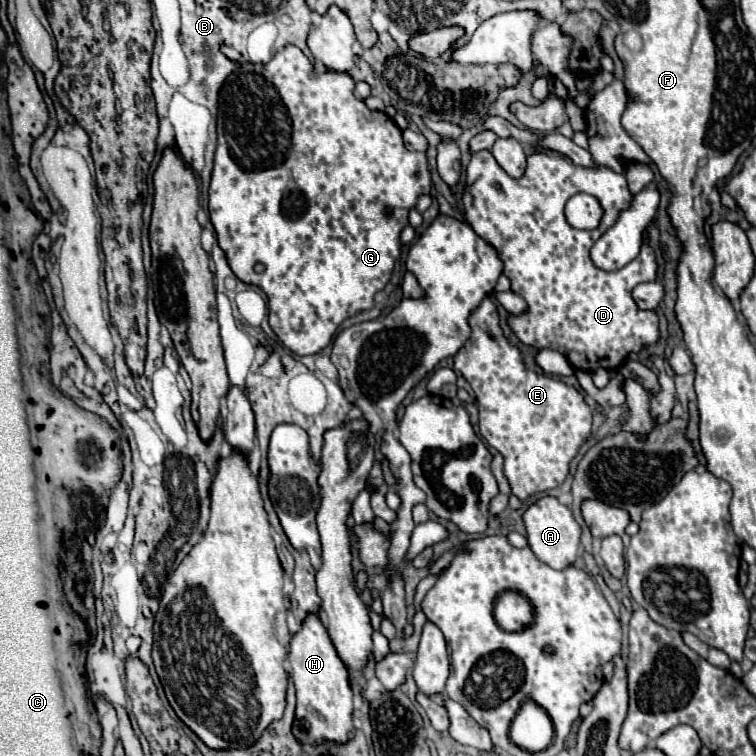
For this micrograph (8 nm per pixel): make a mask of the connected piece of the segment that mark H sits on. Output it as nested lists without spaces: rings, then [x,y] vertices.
[[[309,613],[301,625],[301,631],[293,635],[289,663],[297,691],[297,721],[293,725],[297,739],[301,739],[305,745],[313,745],[325,739],[339,743],[351,739],[351,713],[355,693],[353,685],[349,685],[349,669],[345,669],[345,663],[341,657],[337,657],[337,649],[333,649],[333,641],[329,641],[329,633],[319,615]]]

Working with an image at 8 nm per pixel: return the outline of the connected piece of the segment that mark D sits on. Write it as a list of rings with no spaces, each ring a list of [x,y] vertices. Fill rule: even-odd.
[[[479,151],[471,157],[471,163],[467,165],[467,187],[463,193],[463,209],[467,223],[475,229],[477,235],[481,235],[485,241],[489,241],[503,261],[503,273],[511,281],[511,291],[517,293],[527,301],[527,311],[519,315],[509,315],[509,327],[515,333],[515,337],[533,349],[553,349],[563,353],[573,369],[593,373],[595,369],[603,367],[607,371],[617,371],[629,357],[629,353],[639,353],[643,347],[657,345],[659,343],[659,315],[655,311],[643,311],[637,307],[637,303],[631,297],[631,291],[645,281],[657,279],[657,259],[655,251],[649,245],[649,233],[643,233],[643,245],[641,253],[625,265],[625,269],[605,273],[597,267],[593,267],[589,259],[589,249],[593,243],[617,223],[617,217],[629,209],[633,201],[633,193],[627,187],[625,175],[613,173],[607,167],[599,169],[585,169],[579,165],[573,165],[565,157],[553,157],[547,153],[531,153],[527,157],[527,169],[525,175],[519,179],[509,177],[491,151]],[[575,193],[589,193],[597,197],[605,209],[605,215],[601,219],[601,225],[595,231],[579,231],[567,225],[563,217],[563,207],[569,197]]]

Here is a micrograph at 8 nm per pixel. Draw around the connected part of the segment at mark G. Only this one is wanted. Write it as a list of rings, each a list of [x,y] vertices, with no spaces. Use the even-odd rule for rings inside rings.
[[[287,45],[281,51],[273,55],[273,59],[265,65],[255,63],[243,63],[239,65],[223,83],[221,95],[219,95],[219,113],[217,113],[217,151],[215,151],[215,163],[211,173],[211,185],[209,185],[209,217],[217,233],[219,247],[227,253],[229,265],[233,273],[247,285],[257,285],[265,291],[269,299],[269,325],[273,333],[279,337],[285,349],[293,351],[295,355],[317,355],[321,353],[331,341],[337,331],[337,327],[357,311],[365,311],[373,307],[373,297],[377,291],[385,287],[385,283],[391,279],[393,265],[401,255],[401,243],[399,233],[409,223],[407,215],[409,209],[415,207],[417,199],[421,195],[427,195],[431,191],[431,173],[425,153],[411,153],[403,145],[401,129],[395,125],[395,121],[381,113],[371,111],[361,99],[353,95],[355,81],[349,73],[339,71],[325,71],[315,73],[313,63],[303,55],[301,49],[295,45]],[[263,263],[265,271],[255,273],[253,265]]]

